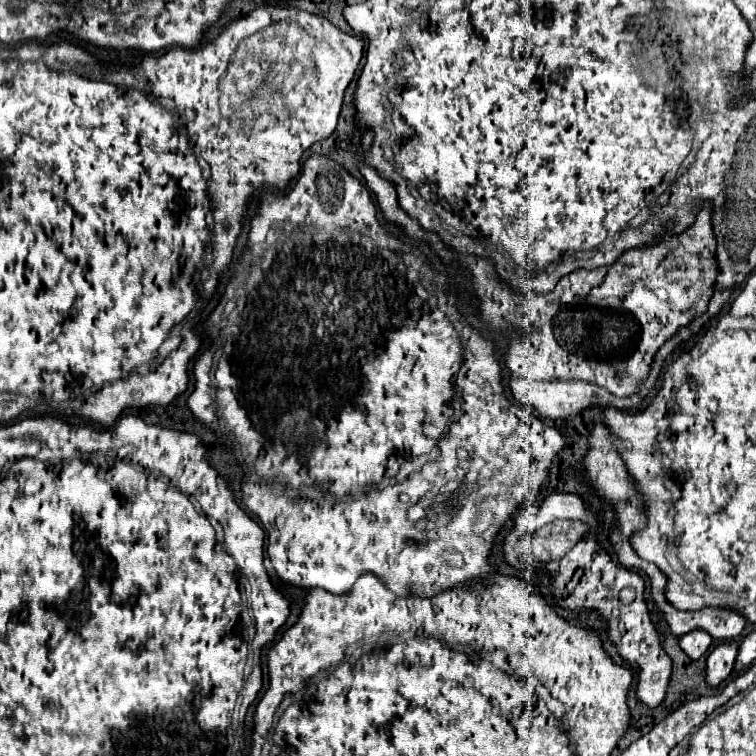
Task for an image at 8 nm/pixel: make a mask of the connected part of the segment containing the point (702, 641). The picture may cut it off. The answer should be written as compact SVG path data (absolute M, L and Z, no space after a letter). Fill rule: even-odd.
M688 632L680 638L680 648L692 658L698 660L712 644L712 636L706 636L706 632Z

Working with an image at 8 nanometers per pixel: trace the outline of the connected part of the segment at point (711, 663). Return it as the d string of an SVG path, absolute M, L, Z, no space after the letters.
M722 642L712 650L712 654L708 656L708 666L706 666L706 680L710 686L718 686L722 680L730 676L736 654L738 654L736 642Z

